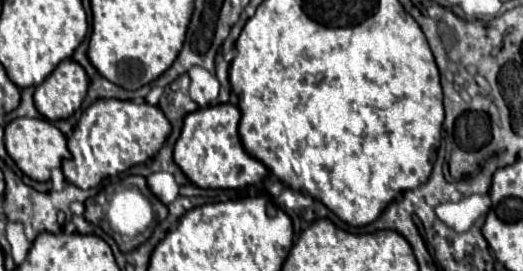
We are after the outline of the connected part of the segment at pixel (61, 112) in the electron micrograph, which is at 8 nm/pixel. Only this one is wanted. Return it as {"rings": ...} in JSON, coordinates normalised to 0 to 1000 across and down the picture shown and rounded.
{"rings":[[[141,218],[119,225],[65,336],[65,387],[92,446],[130,439],[161,373],[168,284]]]}

